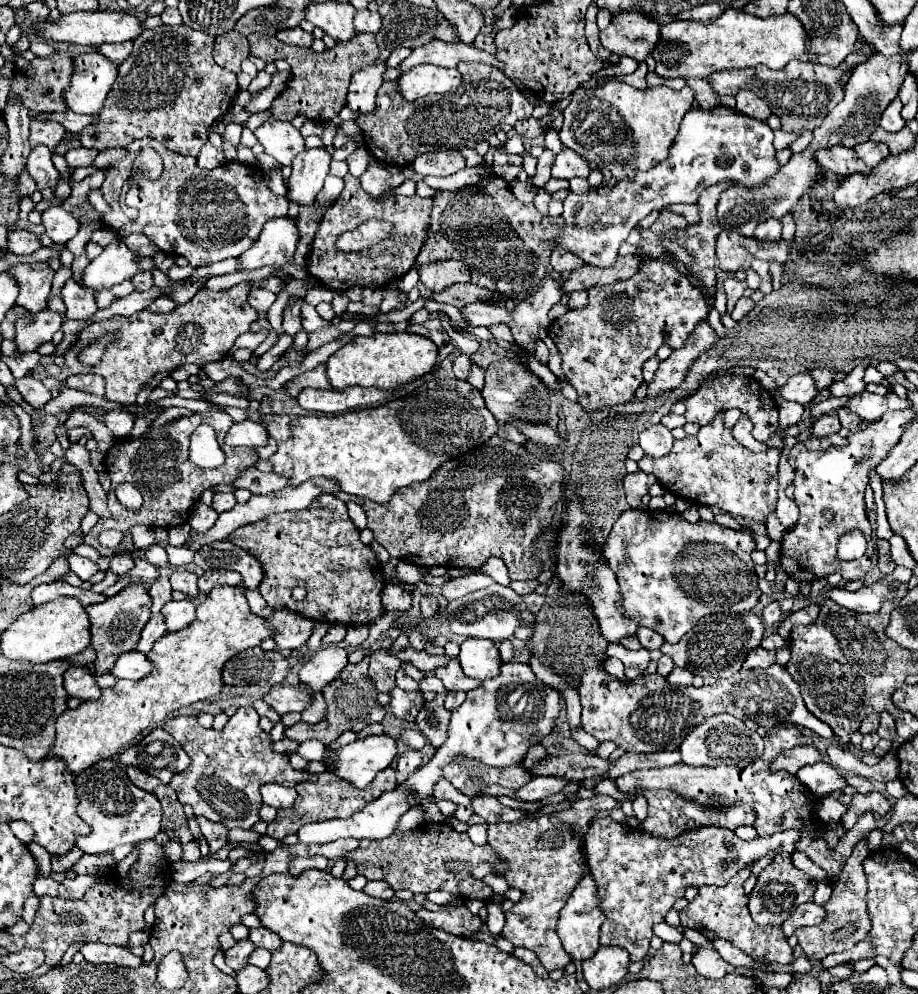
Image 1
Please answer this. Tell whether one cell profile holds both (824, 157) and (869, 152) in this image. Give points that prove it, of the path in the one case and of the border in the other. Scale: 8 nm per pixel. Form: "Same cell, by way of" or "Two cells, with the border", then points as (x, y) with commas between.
Two cells, with the border (851, 145), (851, 147), (855, 150), (855, 153), (857, 153), (857, 155), (859, 156), (859, 159), (862, 159), (865, 165), (871, 166), (872, 168)

